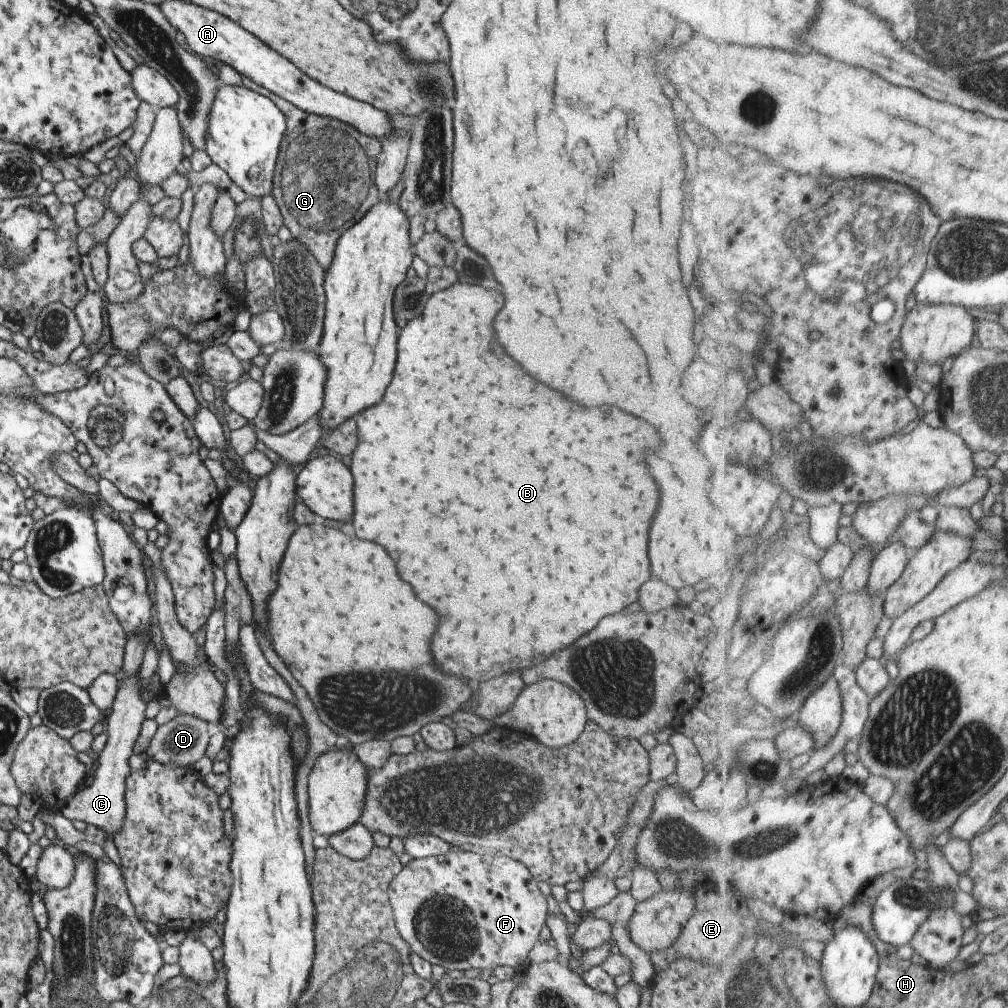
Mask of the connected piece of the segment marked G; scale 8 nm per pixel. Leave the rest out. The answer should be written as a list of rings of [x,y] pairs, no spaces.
[[[242,77],[242,86],[274,102],[284,116],[286,127],[276,158],[271,196],[275,199],[284,226],[292,238],[299,241],[326,271],[332,263],[337,239],[379,200],[374,185],[374,170],[382,146],[375,137],[362,135],[347,123],[329,117],[309,116],[293,106],[293,103],[279,98],[248,78]]]

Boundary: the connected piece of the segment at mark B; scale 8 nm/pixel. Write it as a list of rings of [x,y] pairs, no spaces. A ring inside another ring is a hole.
[[[453,284],[445,290],[439,290],[435,292],[427,304],[425,304],[425,310],[421,312],[421,316],[409,320],[403,330],[399,332],[399,338],[397,338],[397,364],[395,364],[395,376],[393,380],[389,382],[385,394],[383,394],[383,400],[377,404],[377,406],[371,406],[371,410],[365,410],[363,414],[356,414],[353,416],[355,424],[357,426],[356,437],[357,444],[350,454],[351,463],[349,464],[349,470],[353,479],[352,501],[353,501],[353,528],[355,528],[355,536],[361,538],[361,540],[369,540],[369,542],[375,542],[375,544],[383,544],[383,548],[387,550],[387,554],[393,558],[397,570],[399,570],[399,576],[411,584],[415,596],[429,604],[437,614],[439,614],[439,628],[435,632],[435,638],[431,640],[431,654],[435,656],[435,660],[439,662],[441,668],[453,672],[453,674],[461,674],[463,678],[472,684],[474,687],[481,681],[489,680],[494,676],[507,671],[520,671],[527,668],[527,666],[533,666],[535,662],[541,662],[543,658],[551,656],[555,650],[561,650],[565,646],[569,646],[573,640],[577,640],[579,636],[583,636],[585,632],[589,632],[603,616],[607,614],[615,614],[619,610],[623,610],[627,604],[635,602],[637,600],[637,590],[639,586],[649,578],[649,562],[647,562],[647,532],[649,532],[649,524],[651,524],[651,518],[655,514],[655,504],[659,502],[659,490],[653,482],[653,478],[649,476],[647,472],[647,466],[643,462],[647,450],[649,450],[649,444],[659,444],[659,434],[657,430],[639,420],[639,418],[633,418],[631,414],[625,414],[613,406],[595,406],[595,408],[583,408],[579,404],[573,404],[569,402],[567,398],[563,398],[559,392],[535,382],[523,368],[519,368],[515,362],[511,362],[507,356],[503,356],[501,348],[497,346],[495,342],[495,334],[493,334],[493,318],[495,314],[499,312],[499,308],[503,306],[503,296],[499,292],[491,292],[491,290],[485,290],[481,286],[471,286],[471,284]],[[463,606],[465,606],[465,626],[491,626],[491,628],[463,628]]]

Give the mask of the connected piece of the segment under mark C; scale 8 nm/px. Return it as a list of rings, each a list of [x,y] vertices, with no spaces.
[[[137,673],[123,677],[116,685],[116,694],[111,705],[111,712],[107,716],[107,741],[100,750],[98,764],[90,786],[80,786],[67,802],[59,809],[59,812],[73,821],[81,820],[85,824],[91,824],[99,830],[103,830],[107,836],[116,835],[122,827],[125,818],[124,780],[131,773],[129,769],[129,756],[132,754],[132,746],[140,731],[143,722],[143,711],[147,703],[147,690],[142,691],[138,683]]]

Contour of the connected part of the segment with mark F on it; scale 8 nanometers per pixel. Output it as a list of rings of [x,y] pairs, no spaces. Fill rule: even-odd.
[[[459,849],[439,856],[411,859],[391,879],[388,892],[394,925],[411,952],[446,972],[465,972],[469,968],[493,970],[495,966],[516,969],[527,962],[527,954],[538,941],[541,926],[549,915],[545,896],[521,861]]]

